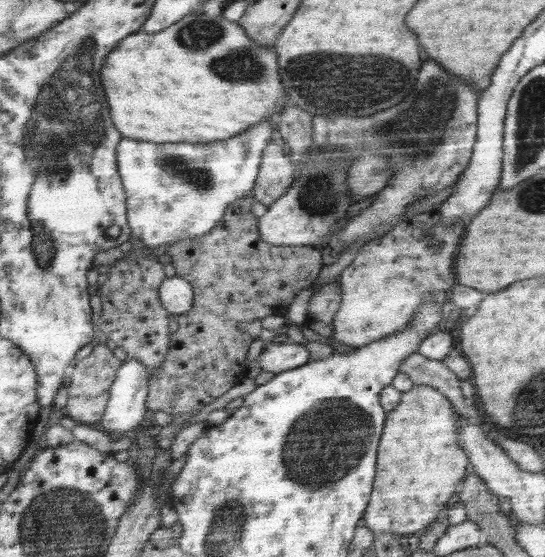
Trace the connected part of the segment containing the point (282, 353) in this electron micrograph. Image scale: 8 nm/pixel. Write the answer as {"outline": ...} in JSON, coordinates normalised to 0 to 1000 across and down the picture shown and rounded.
{"outline":[[[549,614],[494,616],[472,643],[472,652],[483,666],[497,670],[525,668],[560,655],[569,648],[569,632]]]}

